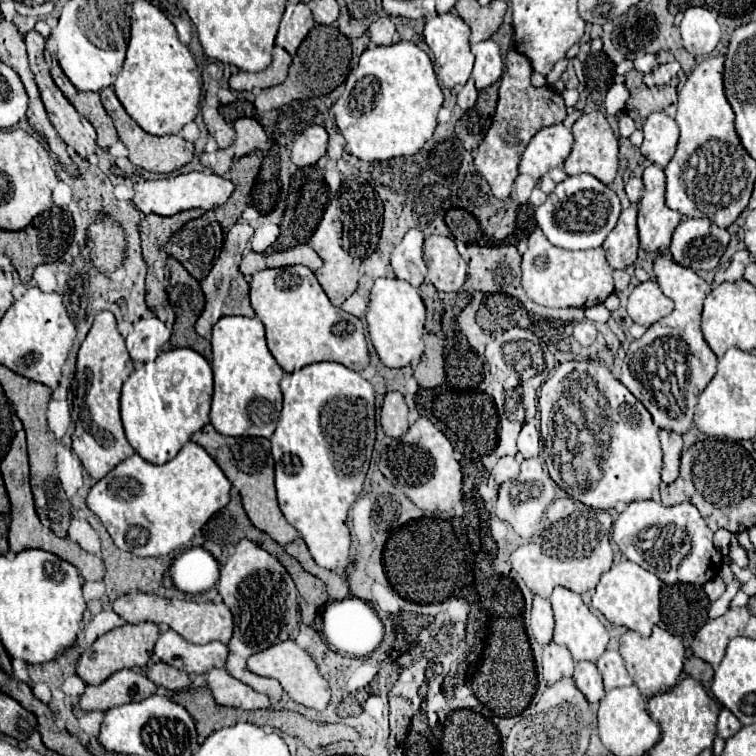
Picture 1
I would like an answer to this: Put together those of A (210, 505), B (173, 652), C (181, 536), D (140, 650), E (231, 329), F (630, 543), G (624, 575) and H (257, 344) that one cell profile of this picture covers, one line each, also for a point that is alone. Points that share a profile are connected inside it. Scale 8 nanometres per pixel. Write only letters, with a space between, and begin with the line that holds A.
A C
B
D
E H
F
G

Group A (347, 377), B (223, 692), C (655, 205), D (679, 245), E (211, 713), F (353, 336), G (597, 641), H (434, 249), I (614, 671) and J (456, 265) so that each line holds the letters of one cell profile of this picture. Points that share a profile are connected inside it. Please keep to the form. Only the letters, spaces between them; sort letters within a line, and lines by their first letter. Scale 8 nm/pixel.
A
B
C
D
E
F
G
H J
I

